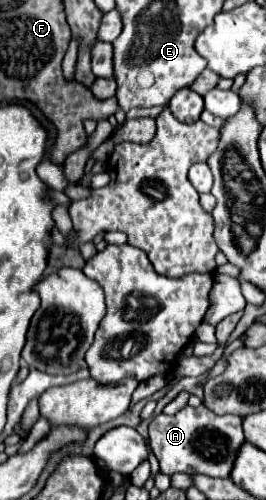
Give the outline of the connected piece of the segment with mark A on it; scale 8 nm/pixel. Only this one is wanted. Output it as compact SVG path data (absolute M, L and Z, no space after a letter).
M204 405L184 407L176 415L156 415L150 423L148 443L160 461L160 471L166 475L200 473L208 477L230 477L234 457L244 443L242 419L238 415L216 415Z

